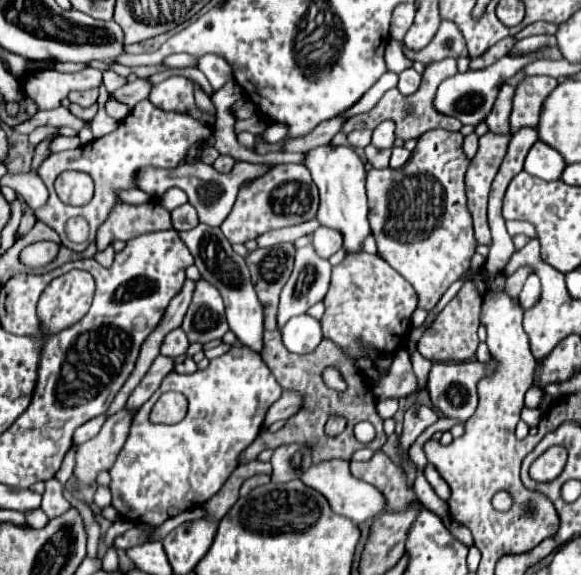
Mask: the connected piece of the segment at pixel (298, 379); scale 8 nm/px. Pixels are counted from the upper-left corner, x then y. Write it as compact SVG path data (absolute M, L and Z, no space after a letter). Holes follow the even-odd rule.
M270 331L270 333L264 333L264 351L260 353L264 363L270 367L272 375L276 377L276 381L280 383L282 389L288 389L288 391L298 391L302 395L302 407L298 413L294 413L286 425L276 431L276 433L266 433L266 435L258 435L256 441L252 445L246 447L246 451L242 451L242 457L238 459L240 465L252 461L262 449L272 449L272 447L278 447L278 445L286 445L286 443L302 443L306 445L310 451L312 451L312 457L314 461L324 461L324 459L334 459L334 457L342 457L342 459L350 459L350 455L356 451L356 449L362 449L362 447L370 447L370 449L380 449L386 441L386 435L382 431L382 419L376 411L376 397L372 393L372 385L368 383L368 379L360 373L358 365L356 365L356 359L350 357L346 351L338 349L334 345L334 341L330 339L324 339L312 353L306 353L306 355L296 355L296 353L290 353L284 345L282 345L282 335L280 331ZM328 365L336 365L342 375L344 375L344 381L348 383L346 391L342 393L336 393L336 391L330 391L328 387L320 385L320 371ZM330 413L340 413L348 419L348 425L346 429L338 435L338 437L326 437L324 433L324 423L328 419ZM360 421L370 421L376 429L376 437L370 441L370 443L360 443L356 437L354 437L354 427L356 423Z

